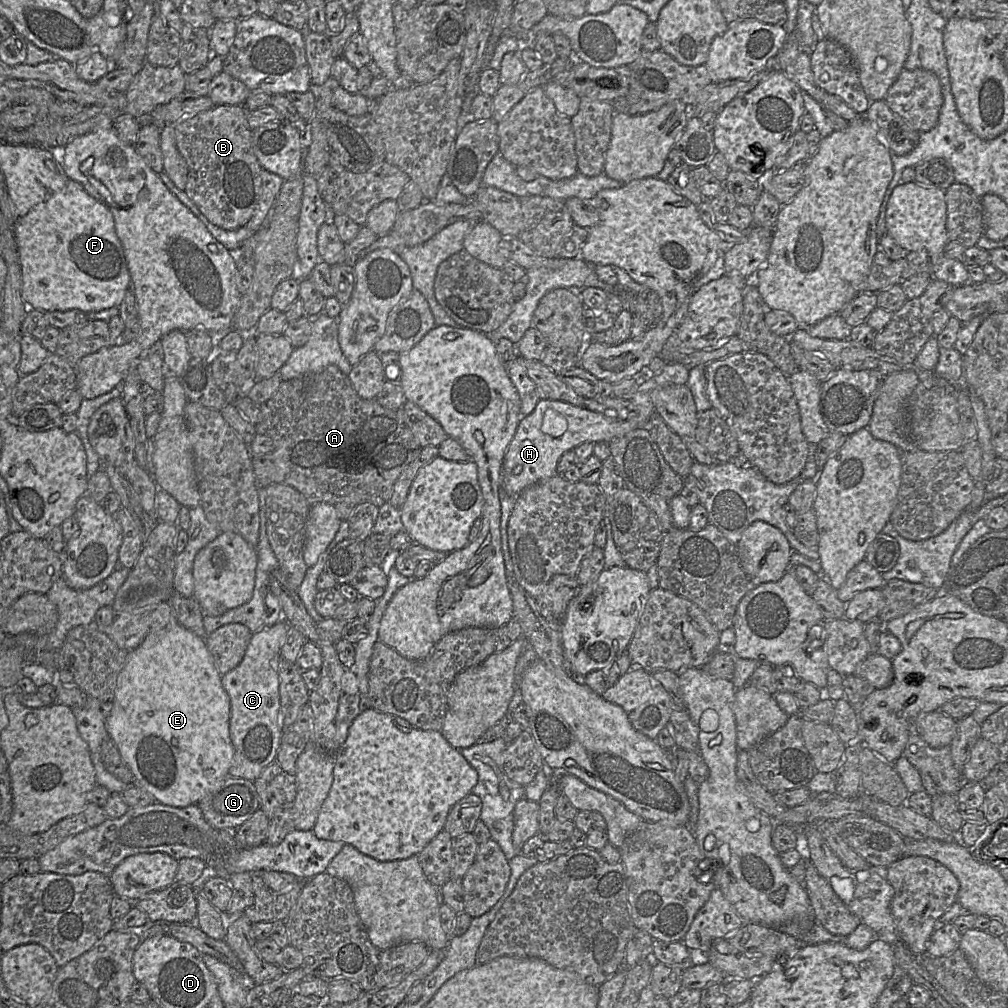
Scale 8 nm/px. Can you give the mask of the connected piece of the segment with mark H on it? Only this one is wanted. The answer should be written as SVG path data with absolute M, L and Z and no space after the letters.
M665 364L661 373L654 375L643 384L638 384L636 393L630 399L635 411L628 412L626 420L608 418L603 413L592 412L563 401L540 399L534 410L520 419L508 445L502 461L500 488L510 496L517 496L535 483L559 475L556 468L560 457L578 445L584 442L608 444L614 438L622 437L632 430L647 429L648 421L654 412L651 392L662 385L686 385L689 371L683 364Z

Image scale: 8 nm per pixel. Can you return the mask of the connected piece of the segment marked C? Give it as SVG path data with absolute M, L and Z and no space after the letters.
M282 618L276 624L254 633L241 662L221 676L221 684L230 698L230 738L234 757L229 776L254 781L273 761L282 736L277 661L290 624Z

